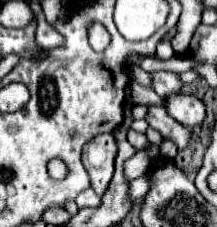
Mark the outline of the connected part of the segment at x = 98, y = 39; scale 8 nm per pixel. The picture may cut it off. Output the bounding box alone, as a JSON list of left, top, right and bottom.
[88,23,110,52]

